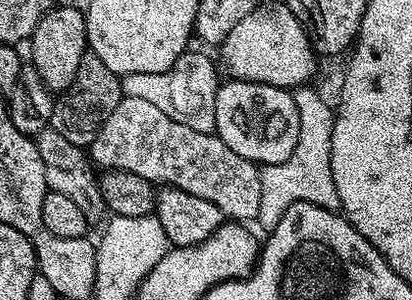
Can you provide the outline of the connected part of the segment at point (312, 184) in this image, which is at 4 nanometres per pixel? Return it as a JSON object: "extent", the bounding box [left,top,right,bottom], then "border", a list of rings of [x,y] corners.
{"extent":[257,84,340,232],"border":[[[307,84],[299,86],[293,91],[294,103],[298,109],[298,139],[296,148],[292,148],[292,156],[288,160],[282,161],[278,165],[262,166],[259,174],[260,178],[260,212],[258,213],[257,225],[263,226],[266,232],[273,230],[275,224],[284,216],[284,212],[297,202],[307,202],[316,204],[320,208],[338,210],[340,207],[340,196],[336,192],[334,183],[334,169],[330,161],[332,160],[332,132],[334,131],[335,111],[313,90],[313,85]]]}

